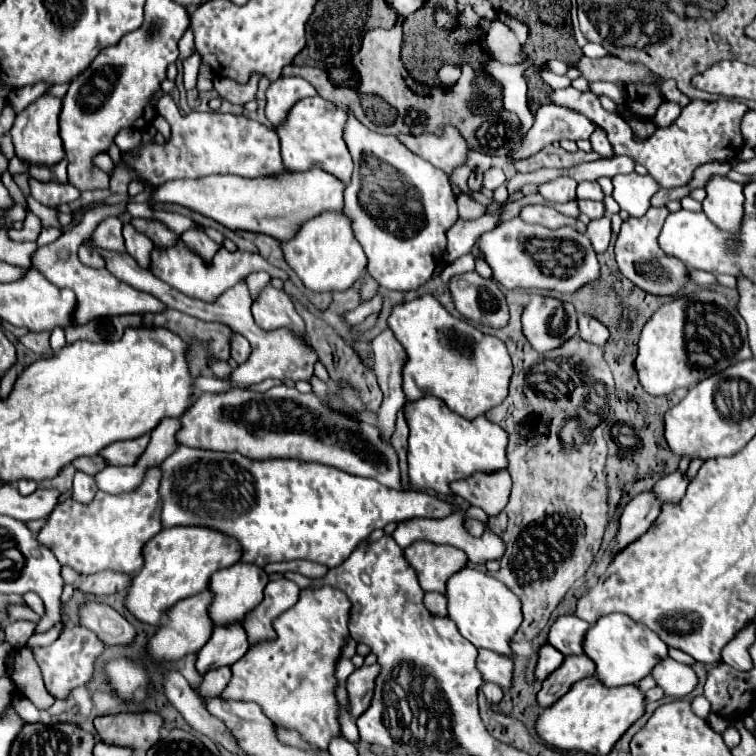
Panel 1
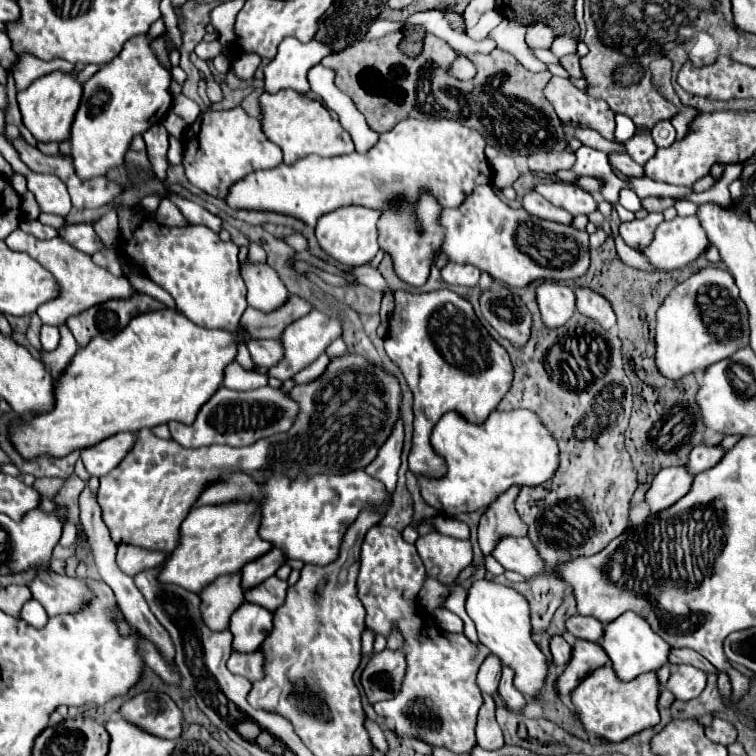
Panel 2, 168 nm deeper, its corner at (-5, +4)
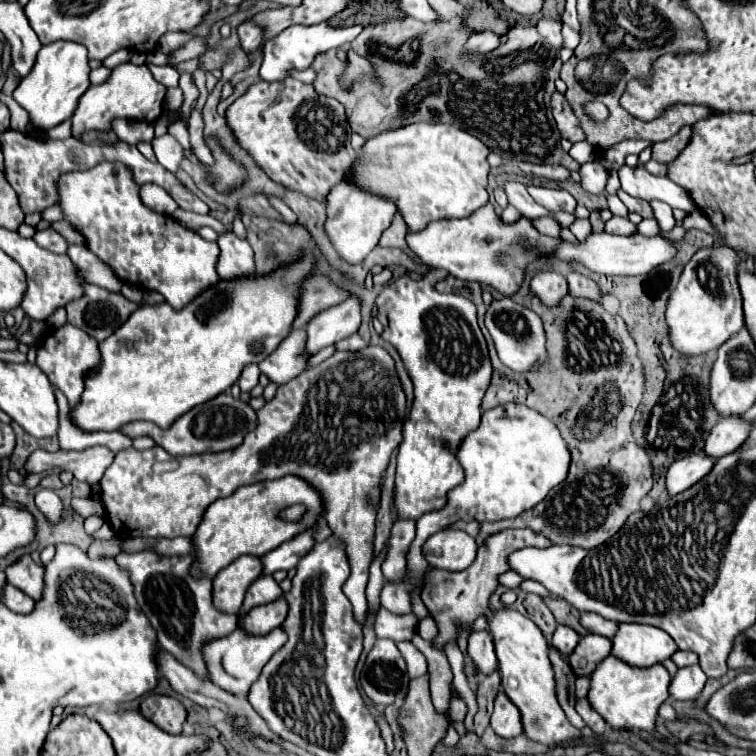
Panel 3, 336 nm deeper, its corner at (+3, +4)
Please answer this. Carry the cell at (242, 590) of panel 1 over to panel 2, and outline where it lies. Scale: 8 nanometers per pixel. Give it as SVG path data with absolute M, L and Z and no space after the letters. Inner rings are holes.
M272 549L266 555L246 563L242 569L242 587L250 589L250 587L262 583L264 579L272 577L278 571L278 567L282 567L286 561L288 561L288 557L284 555L284 551Z

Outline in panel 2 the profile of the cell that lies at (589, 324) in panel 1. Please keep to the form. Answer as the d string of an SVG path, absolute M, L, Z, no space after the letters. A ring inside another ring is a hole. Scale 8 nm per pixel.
M574 287L574 293L576 293L576 309L582 315L598 321L604 329L612 329L616 325L616 315L606 297L588 287Z

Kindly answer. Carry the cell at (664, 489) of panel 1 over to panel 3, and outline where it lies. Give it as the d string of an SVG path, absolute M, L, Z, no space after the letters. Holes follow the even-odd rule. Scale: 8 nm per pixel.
M740 417L720 419L712 427L712 431L710 431L710 435L702 447L702 453L712 457L712 459L724 457L724 455L736 451L744 443L750 429L752 429L752 425L748 421L742 421Z

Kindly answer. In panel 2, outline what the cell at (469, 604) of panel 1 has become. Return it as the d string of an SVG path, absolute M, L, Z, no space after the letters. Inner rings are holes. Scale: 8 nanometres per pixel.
M480 579L474 581L468 591L466 611L476 623L480 643L486 645L492 653L496 653L502 659L502 663L514 671L516 689L524 693L528 699L538 699L548 675L548 661L538 643L532 639L528 601L510 587Z

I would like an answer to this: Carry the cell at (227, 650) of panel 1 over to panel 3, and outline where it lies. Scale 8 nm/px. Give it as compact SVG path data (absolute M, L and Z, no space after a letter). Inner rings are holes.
M276 599L272 603L260 605L250 609L248 613L238 615L238 627L244 629L248 635L268 635L274 627L280 627L280 623L286 619L286 603L284 599Z

